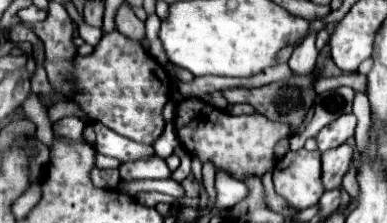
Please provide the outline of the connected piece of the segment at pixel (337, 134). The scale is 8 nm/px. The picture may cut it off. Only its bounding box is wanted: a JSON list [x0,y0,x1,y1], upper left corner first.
[316,113,356,151]

